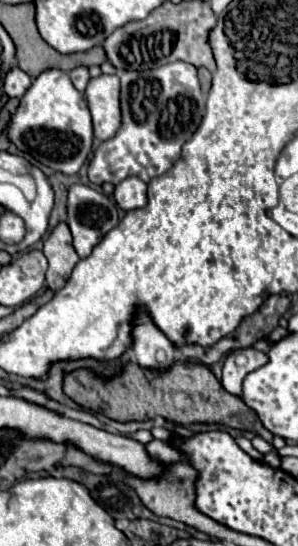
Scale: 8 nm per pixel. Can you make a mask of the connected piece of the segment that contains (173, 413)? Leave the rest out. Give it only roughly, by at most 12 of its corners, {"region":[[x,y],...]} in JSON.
{"region":[[129,362],[117,376],[63,376],[79,406],[119,422],[211,422],[273,442],[207,366]]}

